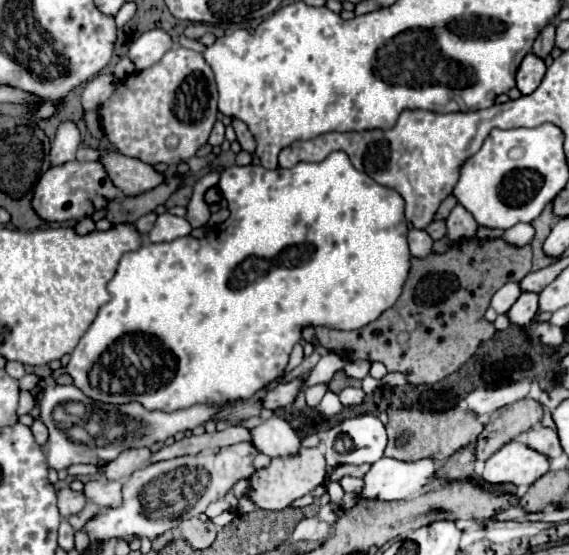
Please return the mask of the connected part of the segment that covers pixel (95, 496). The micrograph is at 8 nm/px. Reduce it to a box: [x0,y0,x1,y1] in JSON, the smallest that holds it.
[83,480,121,508]

